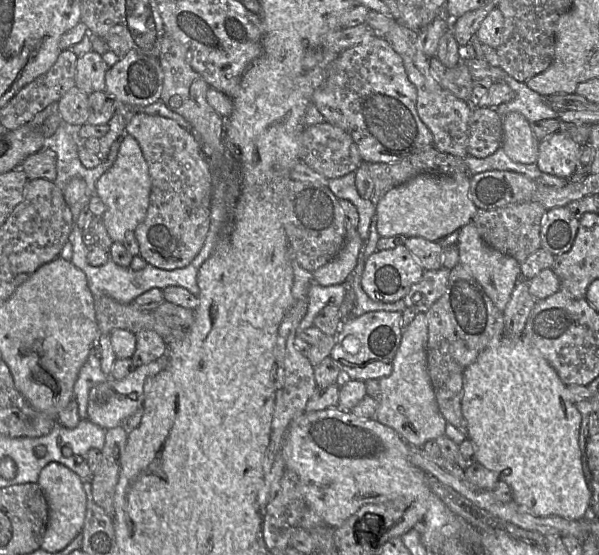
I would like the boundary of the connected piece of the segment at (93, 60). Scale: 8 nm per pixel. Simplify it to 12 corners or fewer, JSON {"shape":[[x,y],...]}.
{"shape":[[96,51],[77,60],[75,85],[105,91],[108,64]]}

